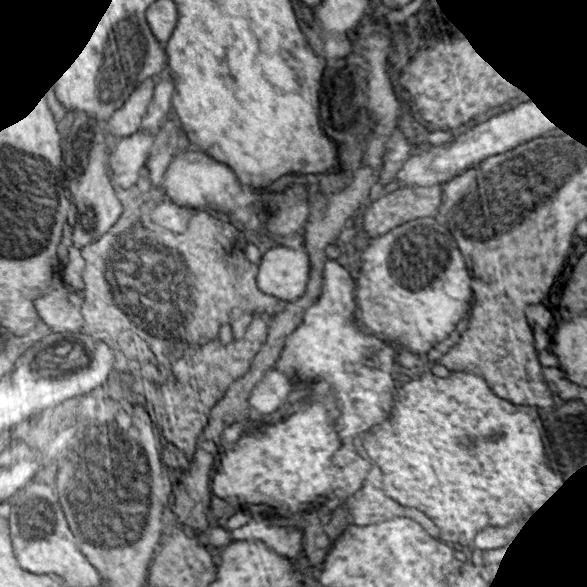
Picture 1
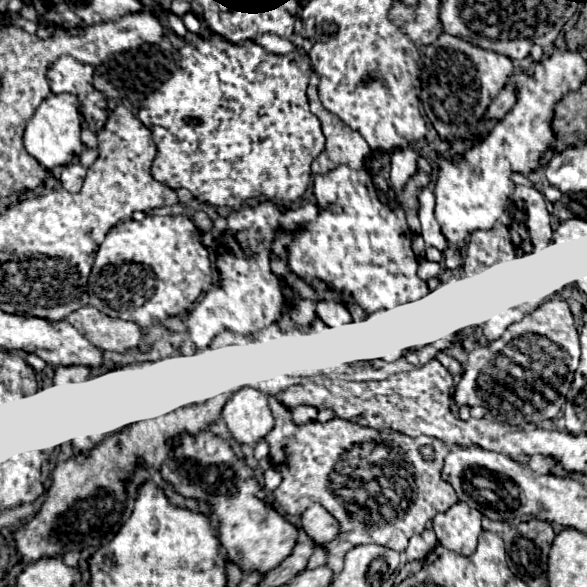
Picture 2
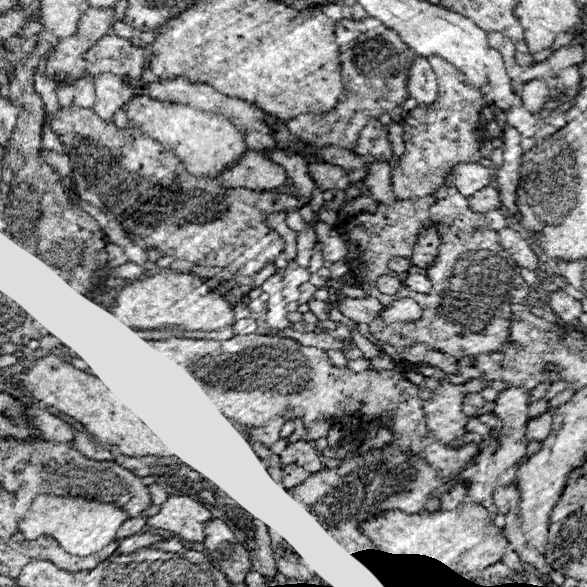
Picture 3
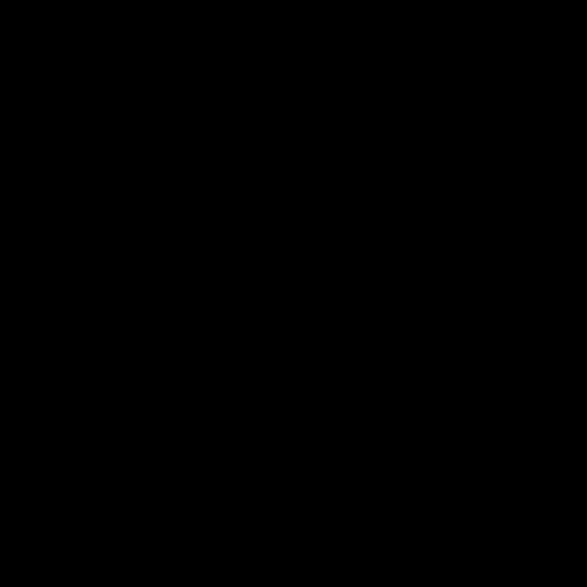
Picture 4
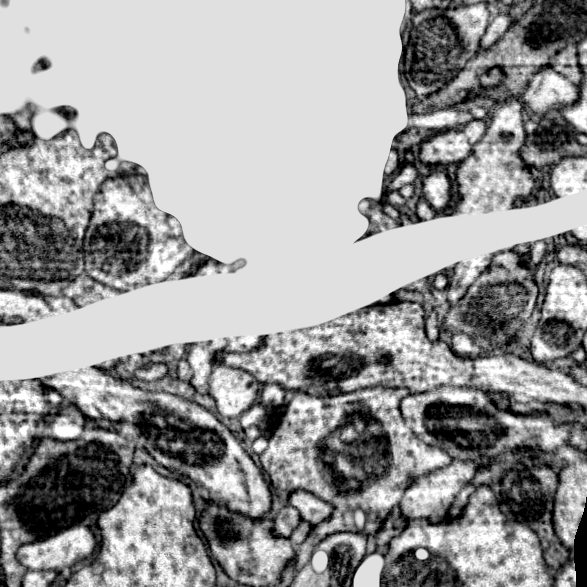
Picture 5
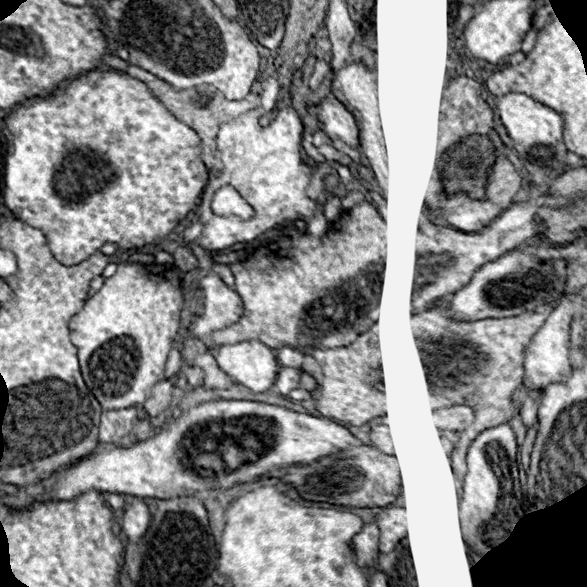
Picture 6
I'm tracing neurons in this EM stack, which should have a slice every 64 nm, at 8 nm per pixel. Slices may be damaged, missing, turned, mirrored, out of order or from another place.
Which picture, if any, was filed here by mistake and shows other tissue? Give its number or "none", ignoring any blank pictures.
3

